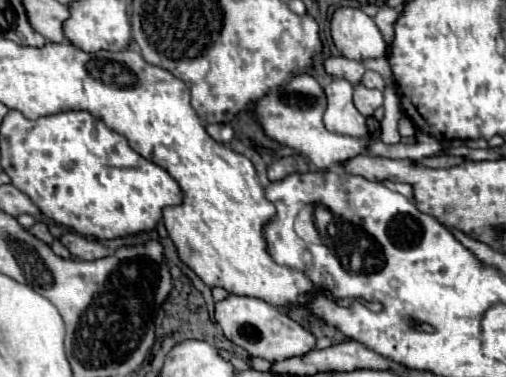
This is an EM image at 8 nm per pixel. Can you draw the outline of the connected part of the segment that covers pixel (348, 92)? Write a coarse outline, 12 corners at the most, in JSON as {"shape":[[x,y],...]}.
{"shape":[[334,78],[324,90],[326,128],[352,138],[366,118],[352,104],[354,86]]}

